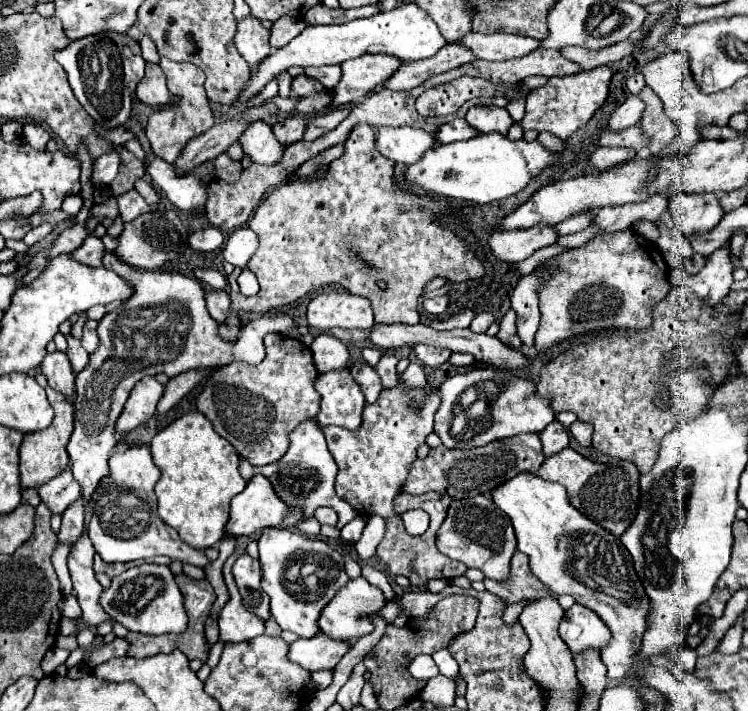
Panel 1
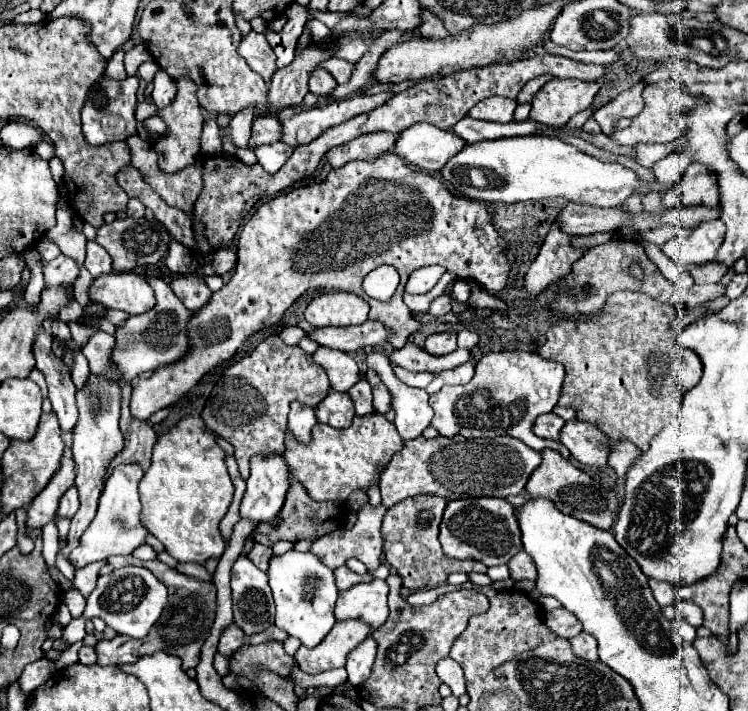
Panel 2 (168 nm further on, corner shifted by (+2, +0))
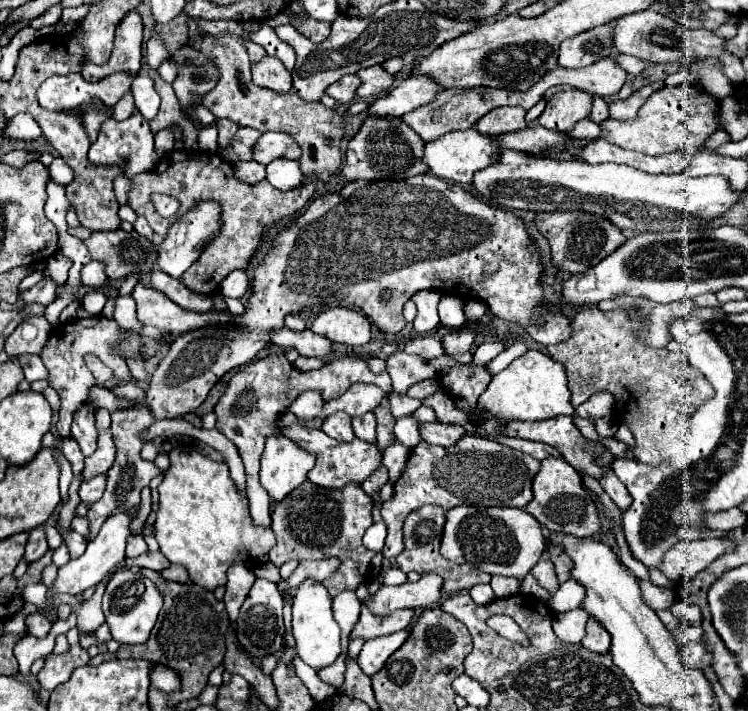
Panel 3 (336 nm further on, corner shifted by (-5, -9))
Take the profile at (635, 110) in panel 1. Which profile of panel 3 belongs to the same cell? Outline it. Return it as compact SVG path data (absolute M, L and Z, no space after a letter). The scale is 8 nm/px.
M588 117L588 119L582 119L572 131L570 131L570 135L574 137L574 139L582 139L582 137L596 137L596 133L600 133L600 127Z

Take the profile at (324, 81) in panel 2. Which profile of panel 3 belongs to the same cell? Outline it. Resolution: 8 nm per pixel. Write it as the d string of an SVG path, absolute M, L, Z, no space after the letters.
M344 75L340 81L330 85L326 93L340 103L350 103L356 95L356 87L360 87L360 79L356 79L356 75Z

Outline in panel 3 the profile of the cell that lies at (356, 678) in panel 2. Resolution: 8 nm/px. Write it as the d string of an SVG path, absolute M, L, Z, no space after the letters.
M396 631L392 635L386 635L386 637L380 637L380 639L368 639L358 655L358 661L360 661L360 667L366 675L374 675L382 669L382 665L386 663L386 659L408 639L410 631Z

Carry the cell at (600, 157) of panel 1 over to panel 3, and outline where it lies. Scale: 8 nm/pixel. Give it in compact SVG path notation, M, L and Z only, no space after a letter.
M718 129L718 131L704 143L704 147L708 147L708 149L716 149L716 147L728 143L728 141L732 141L732 137L730 137L724 129Z

